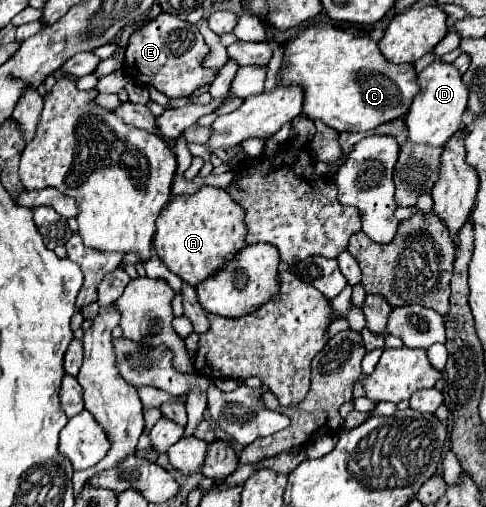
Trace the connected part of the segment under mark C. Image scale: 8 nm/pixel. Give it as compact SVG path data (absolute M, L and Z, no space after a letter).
M309 27L291 39L285 47L285 65L279 69L277 81L303 85L303 113L313 121L321 119L339 133L371 131L387 121L405 117L419 91L413 65L387 63L373 39L355 37L337 27Z

